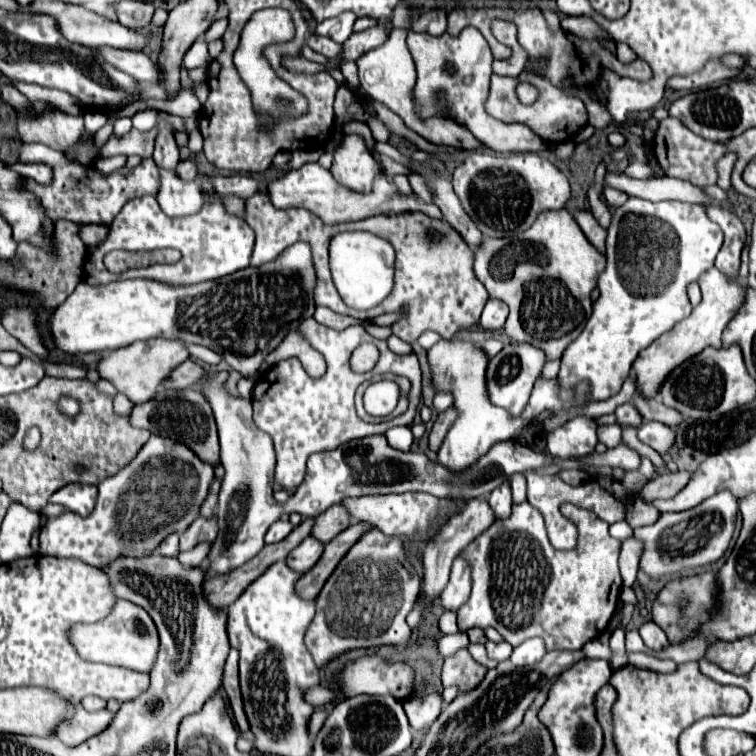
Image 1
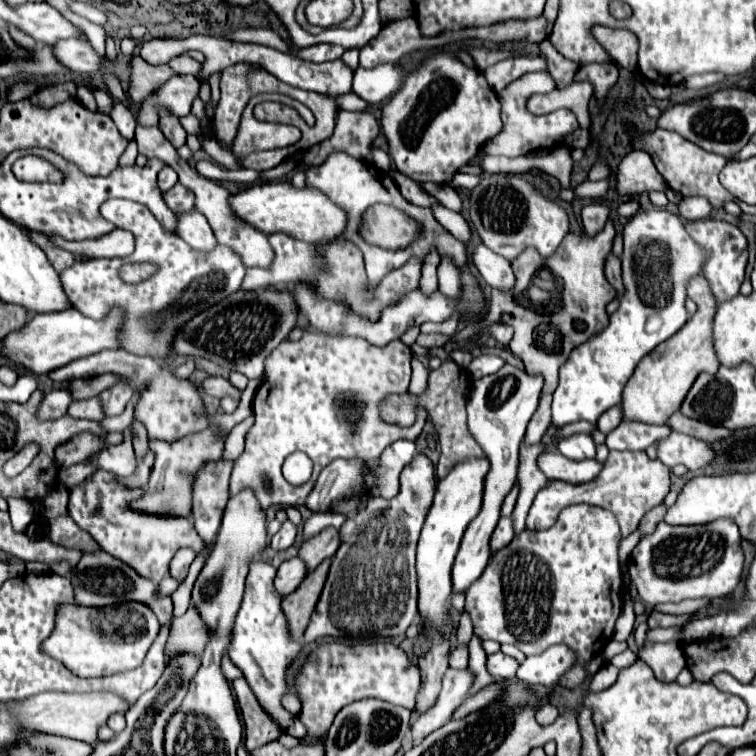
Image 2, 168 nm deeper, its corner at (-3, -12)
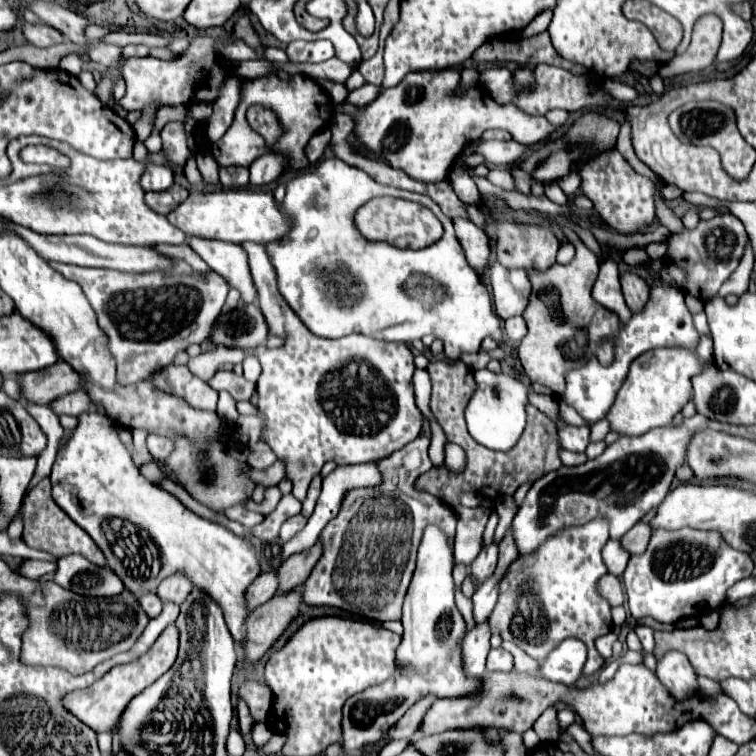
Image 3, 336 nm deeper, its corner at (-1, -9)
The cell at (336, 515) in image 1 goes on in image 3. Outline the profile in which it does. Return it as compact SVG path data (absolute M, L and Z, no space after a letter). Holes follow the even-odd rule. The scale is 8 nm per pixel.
M317 541L311 549L303 551L303 553L295 553L289 559L285 559L283 565L277 571L279 589L281 591L291 591L293 587L305 583L309 573L313 571L317 561L321 559L321 553L323 553L323 547L321 547L321 541Z

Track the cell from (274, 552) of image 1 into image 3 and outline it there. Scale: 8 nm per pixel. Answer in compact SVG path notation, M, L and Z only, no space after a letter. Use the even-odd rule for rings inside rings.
M169 625L159 635L159 639L153 643L153 647L145 653L145 657L141 657L141 659L137 659L133 663L127 663L127 665L113 667L105 677L101 677L99 681L95 681L91 687L85 687L85 689L77 689L73 693L67 693L63 697L65 709L69 709L69 713L73 713L73 717L77 717L85 725L89 725L95 733L111 731L117 725L117 721L121 719L121 715L123 715L125 707L129 705L129 701L133 697L137 697L139 693L143 693L163 673L167 673L169 667L173 667L173 663L177 659L177 649L179 649L177 625Z

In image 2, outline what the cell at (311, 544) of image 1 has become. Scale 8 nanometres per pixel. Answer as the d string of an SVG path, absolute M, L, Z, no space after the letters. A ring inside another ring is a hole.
M299 558L285 560L279 566L277 574L275 574L275 592L281 594L281 596L291 594L301 584L301 580L305 578L305 574L307 574L305 564Z

